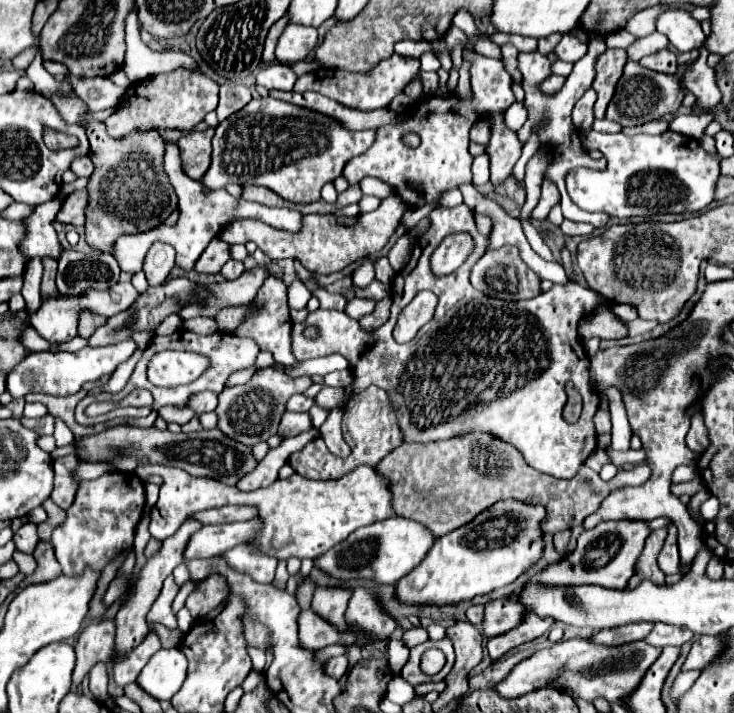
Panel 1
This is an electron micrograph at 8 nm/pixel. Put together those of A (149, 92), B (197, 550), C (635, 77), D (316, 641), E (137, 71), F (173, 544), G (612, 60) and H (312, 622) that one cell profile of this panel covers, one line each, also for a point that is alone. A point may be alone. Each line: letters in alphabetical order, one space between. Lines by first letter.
A
B
C
D H
E
F
G

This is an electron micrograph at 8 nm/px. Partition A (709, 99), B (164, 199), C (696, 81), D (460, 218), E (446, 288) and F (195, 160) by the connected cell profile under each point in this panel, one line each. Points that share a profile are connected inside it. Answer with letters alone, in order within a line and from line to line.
A C
B
D E
F

